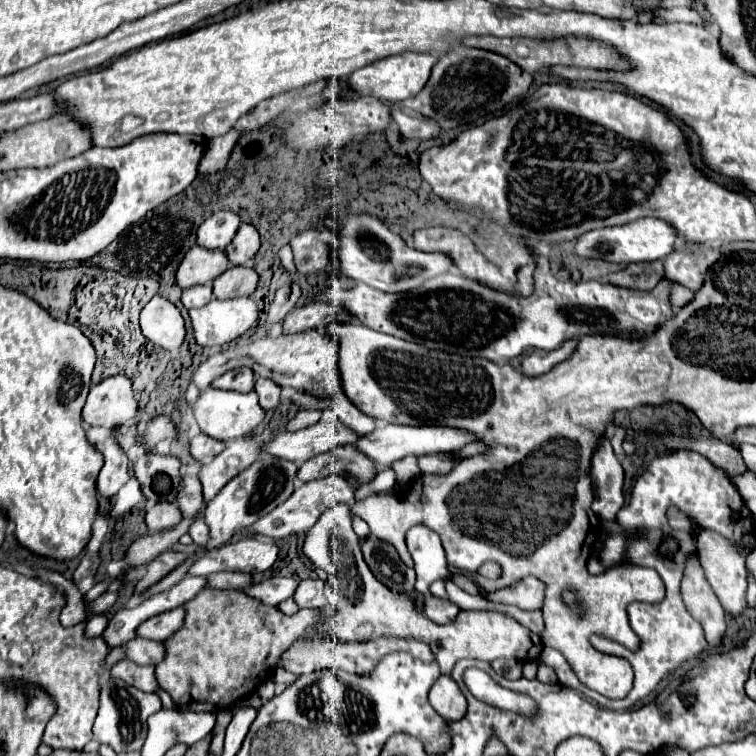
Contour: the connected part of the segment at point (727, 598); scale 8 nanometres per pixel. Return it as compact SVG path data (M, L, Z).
M697 530L697 546L699 546L699 562L705 570L705 576L713 588L713 592L717 594L719 602L723 604L723 608L727 612L731 612L733 616L741 614L747 606L745 600L745 590L747 590L747 574L745 574L745 556L733 546L729 544L729 540L717 532L709 532L709 530Z

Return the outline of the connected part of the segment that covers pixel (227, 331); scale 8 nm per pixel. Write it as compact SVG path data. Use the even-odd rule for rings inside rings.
M251 298L211 300L209 306L189 310L191 326L199 346L223 346L243 336L259 316Z

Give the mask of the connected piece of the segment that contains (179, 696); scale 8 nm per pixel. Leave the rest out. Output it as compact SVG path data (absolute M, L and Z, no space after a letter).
M221 572L207 576L207 588L185 604L185 626L181 626L181 630L177 630L173 638L165 640L165 658L159 662L159 666L155 666L155 674L159 686L171 694L175 704L189 704L189 706L179 706L181 710L213 712L217 710L215 704L219 704L221 698L229 698L229 704L249 698L257 690L259 682L267 680L273 674L273 670L281 660L281 654L301 634L305 634L309 628L313 628L317 622L323 620L321 610L301 608L295 616L285 616L275 606L265 606L243 592L225 592L225 590L243 590L249 584L251 584L249 574Z

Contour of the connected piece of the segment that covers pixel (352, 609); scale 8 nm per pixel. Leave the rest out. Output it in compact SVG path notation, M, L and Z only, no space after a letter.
M347 504L331 506L321 514L317 524L307 532L303 544L305 556L329 574L329 584L341 596L341 606L337 614L325 620L313 636L317 638L337 638L343 642L363 642L377 638L413 638L425 642L441 668L441 674L449 674L457 660L477 658L493 662L497 658L515 658L521 662L537 660L543 644L541 638L531 634L515 618L499 612L477 612L461 610L455 622L439 626L433 620L425 618L417 610L417 604L407 594L393 594L385 584L381 584L369 566L365 564L359 548L359 538L351 528L351 508Z

